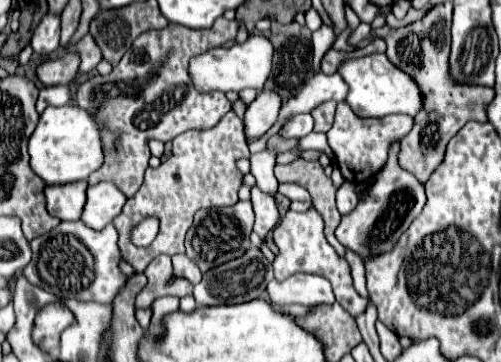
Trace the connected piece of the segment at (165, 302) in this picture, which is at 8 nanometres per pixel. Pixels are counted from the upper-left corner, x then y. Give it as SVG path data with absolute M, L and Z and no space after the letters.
M161 297L159 301L153 303L153 319L151 319L151 329L155 331L149 331L151 337L161 337L161 325L159 321L171 313L171 311L177 311L179 309L179 299L177 297Z

